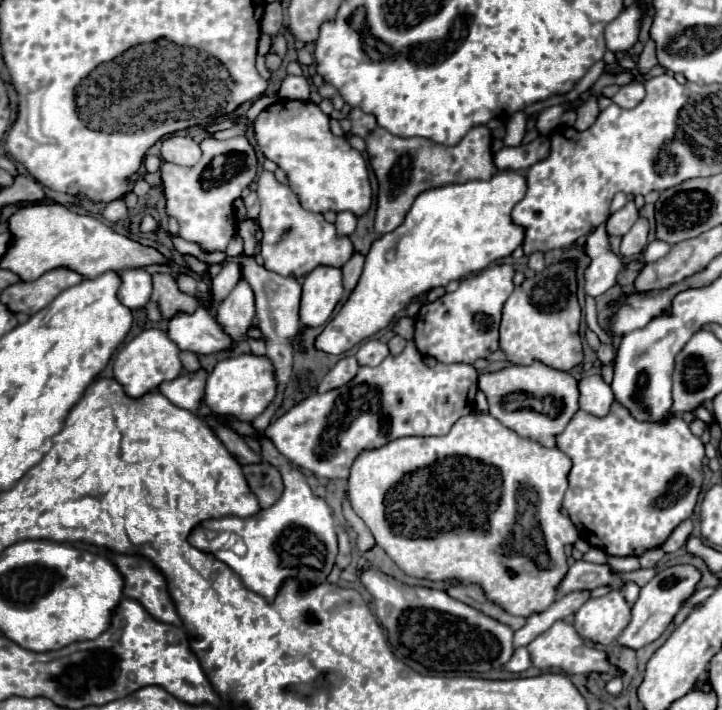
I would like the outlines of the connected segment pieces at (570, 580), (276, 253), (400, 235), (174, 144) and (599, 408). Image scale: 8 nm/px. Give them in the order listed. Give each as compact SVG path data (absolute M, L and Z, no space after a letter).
M578 560L576 564L570 566L568 574L558 586L558 592L568 594L572 590L594 590L596 586L602 586L602 584L612 584L616 588L622 588L620 576L612 574L608 566Z
M262 172L258 178L258 200L260 200L260 230L262 230L262 242L260 242L260 256L264 260L264 266L276 274L288 276L288 278L302 278L310 274L316 266L344 266L354 246L348 236L338 236L336 226L326 222L322 214L314 214L302 208L298 202L298 196L290 190L290 186L280 184L272 172Z
M514 170L500 172L488 182L448 184L418 194L404 222L374 240L356 288L340 312L316 336L314 348L340 356L384 330L420 294L436 286L448 286L452 280L480 272L492 262L510 256L524 240L524 230L510 220L512 208L524 194L526 178Z
M170 136L162 142L160 158L164 162L180 164L180 166L194 166L200 160L200 146L186 136Z
M600 374L584 376L578 382L580 390L580 410L594 414L594 416L606 416L610 410L610 404L614 402L612 388L602 380Z

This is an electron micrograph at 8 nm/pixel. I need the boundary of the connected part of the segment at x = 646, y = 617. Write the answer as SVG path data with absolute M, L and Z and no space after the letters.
M672 566L672 568L666 568L666 570L658 572L640 590L640 596L632 606L632 620L624 628L624 632L618 636L618 644L624 646L624 648L638 650L638 648L644 648L644 646L652 644L656 638L660 638L660 634L666 630L666 626L672 622L672 618L680 610L680 604L686 598L692 596L698 580L700 580L700 572L692 566Z

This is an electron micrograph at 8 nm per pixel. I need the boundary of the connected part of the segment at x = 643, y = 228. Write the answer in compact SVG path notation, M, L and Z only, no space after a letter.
M638 218L638 222L632 226L632 230L622 238L620 254L626 258L640 254L644 250L644 246L648 244L646 236L648 236L648 222L644 218Z

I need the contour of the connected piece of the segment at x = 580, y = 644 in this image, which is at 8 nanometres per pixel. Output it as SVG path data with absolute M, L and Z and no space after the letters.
M562 620L554 622L546 632L542 632L534 642L528 644L528 652L532 656L532 664L541 671L562 671L567 674L586 674L586 672L608 672L612 676L620 676L620 670L606 662L606 654L596 648L588 648L584 640L578 636L572 624Z

